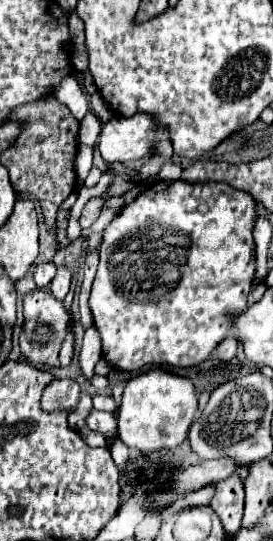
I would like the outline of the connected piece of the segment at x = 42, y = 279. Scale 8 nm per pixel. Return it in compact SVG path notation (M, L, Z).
M39 263L39 265L35 267L33 279L35 279L37 287L41 287L41 289L47 289L53 277L55 277L55 265L53 265L53 263Z

